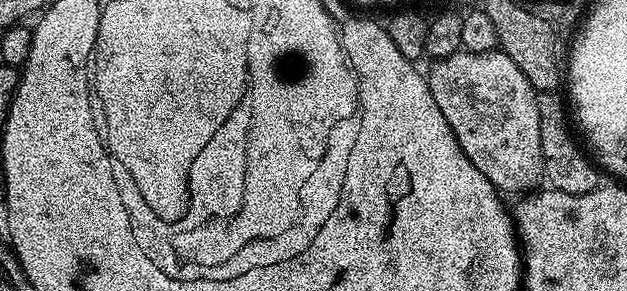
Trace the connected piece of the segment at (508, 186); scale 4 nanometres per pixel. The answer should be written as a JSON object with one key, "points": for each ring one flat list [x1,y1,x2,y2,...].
{"points":[[461,50,431,66,433,68,426,72,430,94,434,94,434,102,438,102,438,110,442,110,442,118,446,118,466,158,470,158,476,169,486,174,488,181,501,193,531,193,539,185,536,183,544,180,544,159,536,105,538,93,530,86,526,74,522,74,512,59,499,50,482,54]]}

